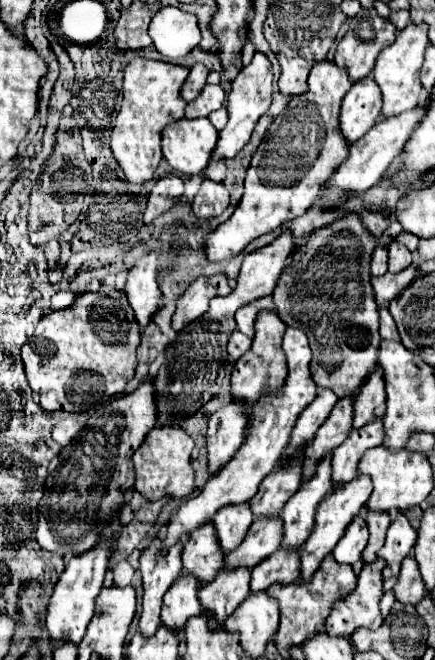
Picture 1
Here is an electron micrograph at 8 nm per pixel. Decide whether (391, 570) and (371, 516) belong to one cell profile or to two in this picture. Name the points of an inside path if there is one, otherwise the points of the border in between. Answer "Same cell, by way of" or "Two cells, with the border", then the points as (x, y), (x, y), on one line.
Two cells, with the border (377, 557), (380, 548), (382, 548), (382, 546), (384, 545), (385, 537), (388, 528), (391, 524), (391, 516), (389, 512)

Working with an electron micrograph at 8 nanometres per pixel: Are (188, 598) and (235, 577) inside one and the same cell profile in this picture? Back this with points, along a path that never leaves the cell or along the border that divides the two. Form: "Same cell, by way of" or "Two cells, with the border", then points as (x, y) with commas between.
Two cells, with the border (200, 584), (198, 596), (201, 599), (203, 613)

